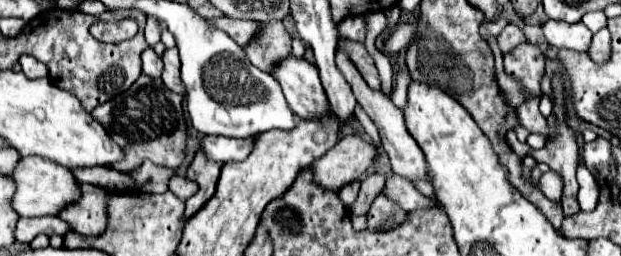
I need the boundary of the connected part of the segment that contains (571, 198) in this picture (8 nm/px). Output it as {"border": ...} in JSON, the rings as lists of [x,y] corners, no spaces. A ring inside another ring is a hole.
{"border":[[[554,75],[552,79],[552,95],[554,95],[554,115],[556,115],[556,135],[548,141],[548,145],[540,151],[530,149],[528,155],[532,155],[536,161],[544,161],[562,175],[564,179],[564,195],[562,195],[562,209],[564,215],[574,215],[580,211],[576,193],[576,169],[580,165],[580,147],[576,143],[576,135],[566,123],[566,111],[564,111],[564,87],[562,87],[562,75]]]}

